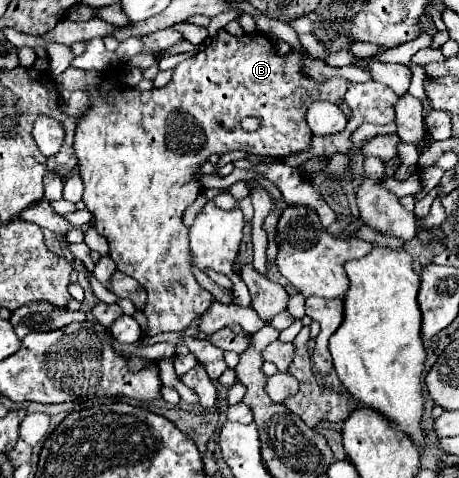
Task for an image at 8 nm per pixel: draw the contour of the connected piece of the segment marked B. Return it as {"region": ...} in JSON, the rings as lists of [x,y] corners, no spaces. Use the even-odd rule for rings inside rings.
{"region":[[[221,30],[207,50],[187,58],[185,64],[181,62],[175,66],[173,78],[163,88],[143,91],[127,84],[117,84],[107,92],[101,84],[89,84],[85,88],[91,98],[91,106],[79,116],[73,140],[79,174],[85,184],[83,202],[95,216],[95,230],[107,238],[109,256],[115,260],[117,270],[139,280],[147,290],[147,306],[143,312],[149,328],[145,336],[181,332],[213,302],[213,296],[191,276],[189,230],[181,222],[185,208],[203,192],[203,184],[197,180],[199,168],[211,154],[233,150],[245,150],[249,154],[269,158],[307,150],[313,138],[305,120],[307,108],[315,100],[337,104],[345,96],[347,86],[349,82],[343,78],[317,84],[301,68],[299,52],[289,52],[281,58],[277,56],[273,42],[263,34],[245,34],[237,38]],[[247,116],[261,120],[257,132],[245,132],[241,128],[241,120]]]}

